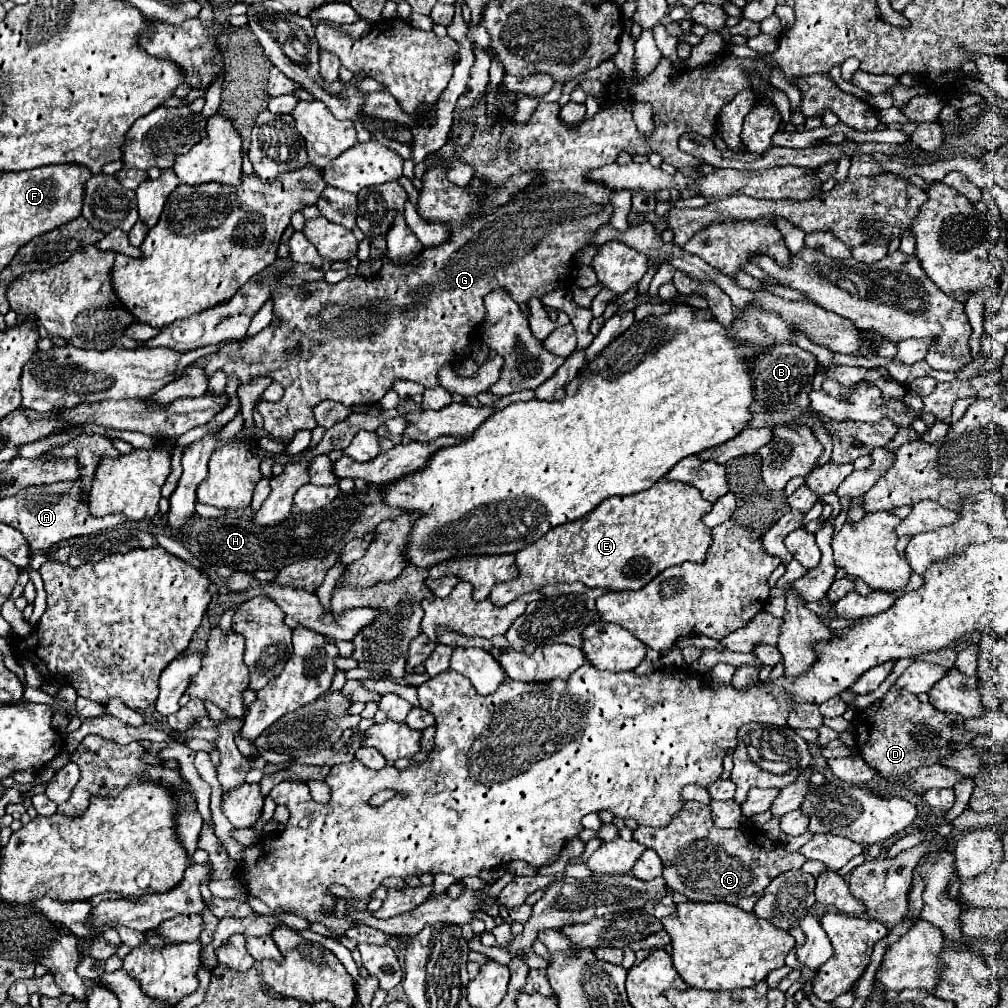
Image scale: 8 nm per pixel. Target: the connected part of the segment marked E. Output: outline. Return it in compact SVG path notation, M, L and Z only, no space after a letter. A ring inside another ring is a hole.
M661 478L655 482L649 490L643 490L639 494L623 496L623 498L609 498L603 500L589 516L583 516L581 520L561 524L557 528L551 528L543 538L537 542L525 546L515 554L515 564L519 568L519 576L495 584L491 590L489 600L493 606L505 606L507 602L527 594L537 592L547 584L573 584L583 582L589 588L603 588L603 590L639 590L645 584L649 584L661 570L681 564L681 562L703 562L707 556L707 550L711 546L711 530L701 522L701 516L709 512L711 502L701 498L701 492L697 492L695 486L683 484L683 482L669 482Z

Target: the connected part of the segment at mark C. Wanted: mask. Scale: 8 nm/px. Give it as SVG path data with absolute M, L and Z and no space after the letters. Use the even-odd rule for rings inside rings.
M685 802L663 828L639 826L633 838L659 854L663 860L663 876L671 890L695 902L729 902L745 912L753 910L775 876L785 870L797 870L805 862L801 852L787 852L767 836L755 834L755 828L717 828L709 816L709 808L699 802Z

